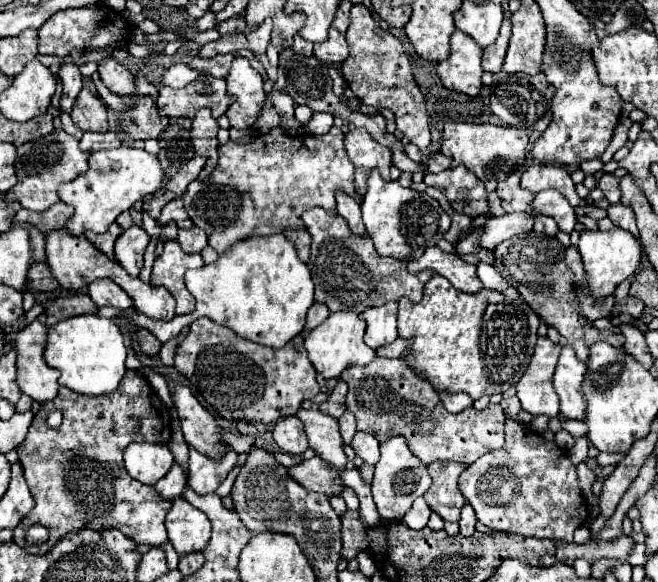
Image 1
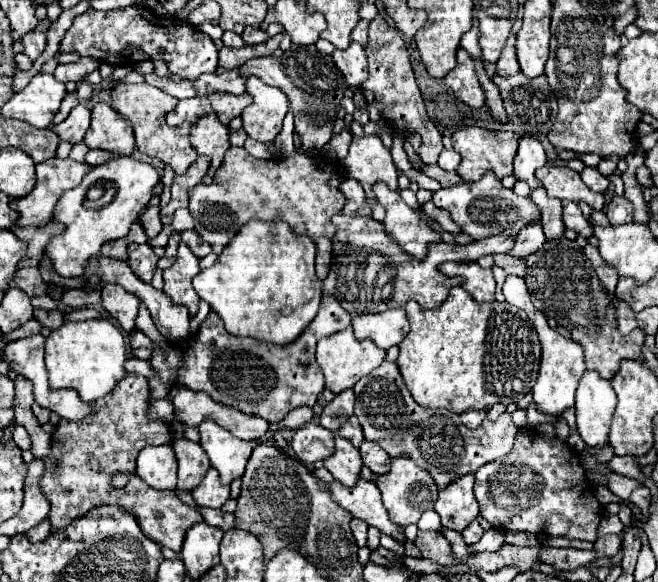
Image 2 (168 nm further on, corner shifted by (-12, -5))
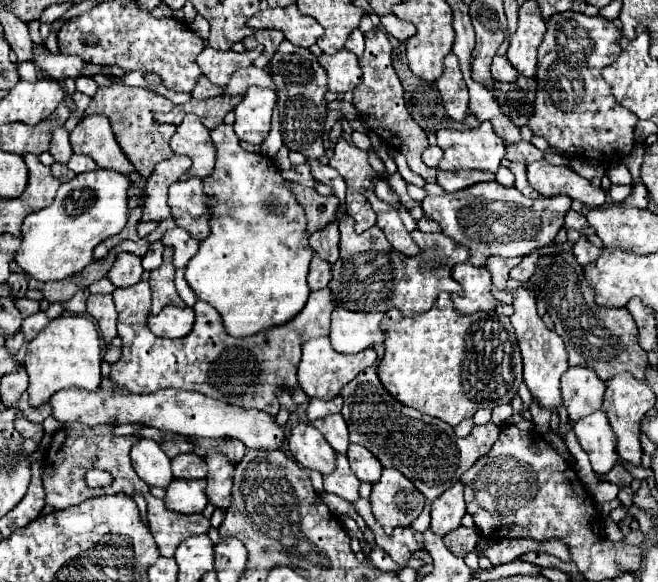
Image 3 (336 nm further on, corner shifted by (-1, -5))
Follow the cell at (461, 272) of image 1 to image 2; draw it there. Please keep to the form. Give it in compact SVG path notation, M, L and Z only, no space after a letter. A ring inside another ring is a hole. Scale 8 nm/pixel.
M444 262L438 266L438 270L446 276L462 276L464 284L462 288L476 300L476 302L492 302L496 282L492 276L492 270L480 268L476 262Z

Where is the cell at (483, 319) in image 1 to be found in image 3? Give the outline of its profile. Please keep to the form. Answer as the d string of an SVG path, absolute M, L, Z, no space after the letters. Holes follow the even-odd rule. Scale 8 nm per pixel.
M441 294L437 298L437 302L433 304L433 308L425 314L417 314L417 316L411 316L411 318L401 318L401 312L399 310L389 310L385 314L385 318L381 320L381 330L385 330L385 356L379 360L377 364L377 376L381 380L381 384L385 386L385 390L401 404L405 406L411 406L415 410L419 410L421 414L427 414L427 416L433 416L433 418L439 418L451 426L457 426L461 420L465 418L473 418L473 414L481 408L489 408L493 410L495 406L499 404L507 404L511 402L511 398L517 394L517 388L519 384L523 382L523 364L521 364L521 352L517 350L517 338L513 338L513 326L509 322L507 316L499 316L497 312L489 312L489 314L471 314L471 316L459 316L455 310L453 310L453 304L451 304L451 298L449 294Z

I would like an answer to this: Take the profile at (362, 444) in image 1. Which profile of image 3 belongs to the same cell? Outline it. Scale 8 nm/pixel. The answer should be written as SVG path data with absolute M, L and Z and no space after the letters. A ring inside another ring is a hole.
M351 444L349 446L349 452L347 452L347 458L351 462L351 470L355 472L355 476L361 480L361 482L369 482L369 484L375 484L379 478L381 478L381 462L365 448L365 446L359 446L359 444Z

